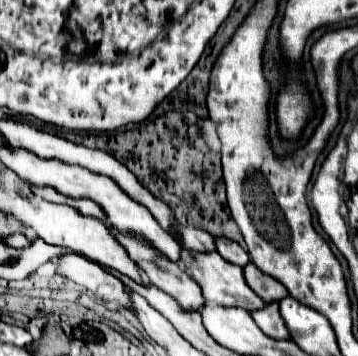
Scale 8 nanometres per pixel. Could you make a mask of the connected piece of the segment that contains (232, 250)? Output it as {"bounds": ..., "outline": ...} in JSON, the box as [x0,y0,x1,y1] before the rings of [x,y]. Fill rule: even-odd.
{"bounds":[215,237,251,267],"outline":[[[219,237],[219,239],[215,239],[215,243],[217,243],[219,255],[223,255],[229,263],[245,267],[251,261],[249,255],[247,255],[247,251],[243,251],[235,241],[227,241],[225,237]]]}

